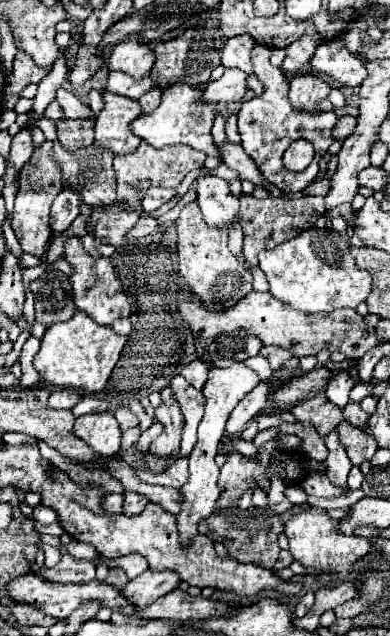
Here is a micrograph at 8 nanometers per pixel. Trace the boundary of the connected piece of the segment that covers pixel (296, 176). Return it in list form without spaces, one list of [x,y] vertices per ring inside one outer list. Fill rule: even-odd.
[[[255,44],[253,50],[251,50],[253,72],[259,78],[259,82],[263,84],[263,94],[243,102],[243,106],[237,114],[239,116],[237,124],[239,124],[239,136],[241,136],[243,150],[255,160],[261,174],[271,184],[275,184],[279,190],[283,190],[285,194],[291,194],[291,192],[305,190],[315,180],[315,176],[319,172],[319,160],[333,142],[329,132],[337,122],[337,114],[335,112],[323,112],[321,116],[305,116],[305,112],[293,112],[293,108],[289,108],[289,98],[287,98],[289,80],[279,68],[271,66],[269,50],[271,48],[263,46],[263,44]],[[297,138],[305,138],[315,146],[315,158],[305,170],[289,172],[289,170],[283,168],[281,158],[283,158],[283,152],[289,148],[289,144]]]

